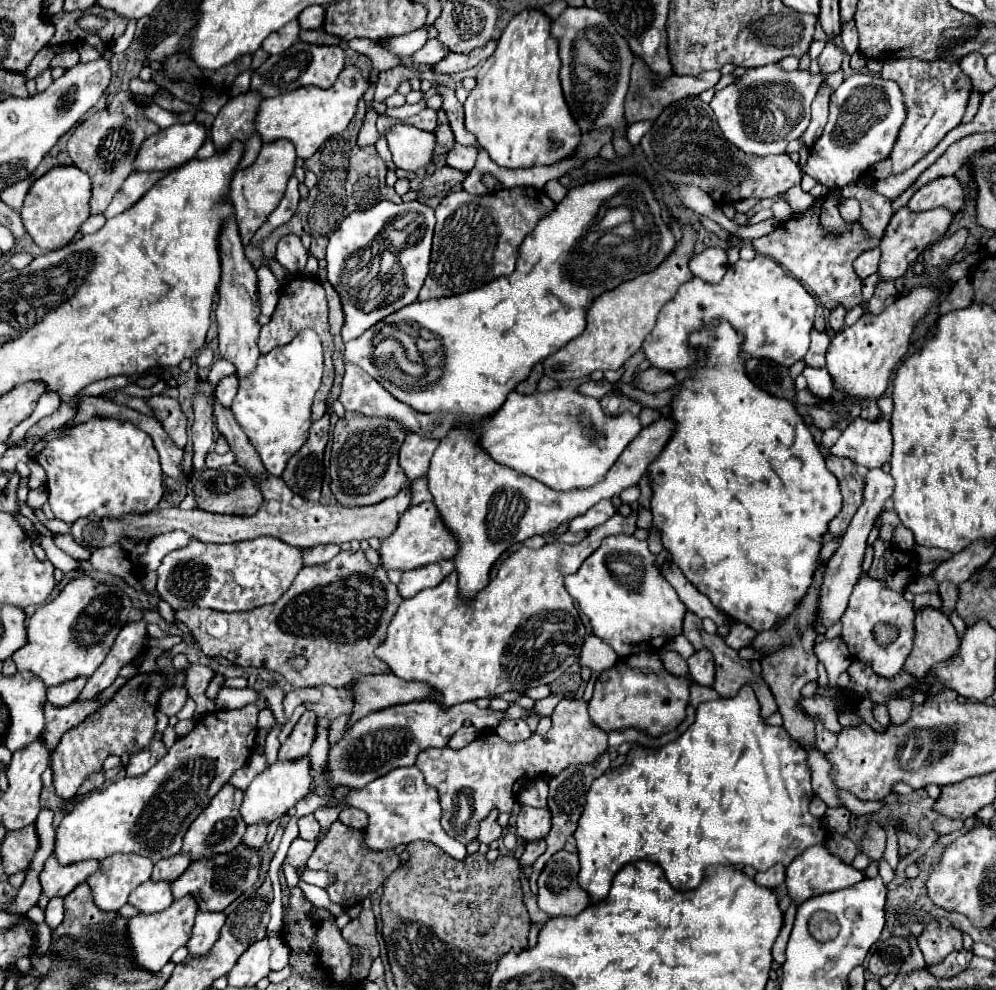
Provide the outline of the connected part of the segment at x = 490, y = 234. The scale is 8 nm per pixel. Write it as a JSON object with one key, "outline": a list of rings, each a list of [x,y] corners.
{"outline":[[[533,187],[499,189],[481,197],[469,195],[467,191],[453,191],[447,195],[435,209],[437,225],[431,271],[419,293],[419,301],[467,293],[497,277],[511,275],[523,239],[535,229],[539,219],[547,217],[553,209],[555,203],[545,191]]]}

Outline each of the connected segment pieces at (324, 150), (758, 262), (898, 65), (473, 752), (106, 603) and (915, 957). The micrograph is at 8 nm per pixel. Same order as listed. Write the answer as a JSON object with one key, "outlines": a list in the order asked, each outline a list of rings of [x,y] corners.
{"outlines":[[[[365,101],[357,103],[355,113],[357,115],[351,119],[351,123],[345,131],[327,139],[323,143],[323,147],[319,147],[319,151],[305,161],[305,167],[317,175],[317,185],[309,191],[309,197],[305,201],[299,201],[297,213],[287,223],[277,227],[273,233],[269,233],[261,241],[259,249],[255,249],[253,245],[245,247],[245,255],[255,267],[259,267],[259,257],[273,257],[279,239],[289,235],[289,233],[293,233],[293,235],[307,233],[311,237],[309,253],[321,261],[325,257],[325,245],[327,245],[331,231],[335,231],[335,227],[339,227],[339,223],[349,213],[363,211],[367,207],[373,207],[379,201],[401,203],[401,197],[395,193],[395,189],[387,187],[387,183],[385,183],[387,167],[381,161],[381,157],[377,155],[375,147],[359,147],[357,145],[357,133],[361,129],[363,119],[365,119]]],[[[757,255],[753,261],[739,259],[729,265],[719,283],[707,283],[699,277],[683,283],[675,297],[659,311],[655,329],[647,335],[641,349],[645,359],[657,369],[687,369],[699,357],[697,351],[689,347],[687,337],[693,331],[711,325],[715,319],[727,319],[745,337],[741,345],[741,353],[745,357],[765,357],[779,365],[791,367],[801,361],[809,349],[815,309],[817,303],[805,287],[797,283],[797,279],[789,277],[771,257]]],[[[915,57],[885,61],[881,77],[891,79],[901,87],[903,103],[907,107],[907,119],[903,121],[903,129],[899,131],[899,139],[891,151],[893,173],[903,173],[961,123],[971,95],[971,81],[957,63],[949,63],[945,59],[921,61]]],[[[581,699],[559,701],[553,709],[551,721],[553,727],[545,737],[533,733],[527,741],[507,743],[495,733],[481,733],[475,743],[459,751],[443,747],[419,753],[415,765],[425,775],[425,781],[439,791],[443,807],[441,827],[449,837],[455,837],[459,843],[469,845],[477,839],[479,823],[489,815],[491,809],[511,813],[517,791],[525,777],[529,777],[529,781],[544,773],[555,777],[569,765],[595,763],[609,747],[605,731],[599,731],[591,725],[587,703]]],[[[89,577],[71,579],[53,601],[35,611],[27,623],[29,643],[11,659],[17,665],[17,671],[33,673],[47,689],[77,677],[87,679],[103,663],[111,643],[115,643],[115,635],[125,625],[129,611],[131,601],[119,587],[103,585]]],[[[910,937],[909,941],[913,953],[903,961],[899,973],[911,973],[926,965],[923,954],[917,945],[917,937]]]]}

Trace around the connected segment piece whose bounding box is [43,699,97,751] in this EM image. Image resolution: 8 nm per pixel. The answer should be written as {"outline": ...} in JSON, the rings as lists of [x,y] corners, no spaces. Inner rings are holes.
{"outline":[[[93,699],[91,703],[71,703],[71,707],[63,707],[63,709],[57,709],[57,707],[51,707],[49,703],[43,705],[43,711],[45,711],[45,727],[43,727],[43,743],[49,751],[53,751],[63,733],[67,733],[69,729],[77,727],[89,713],[93,713],[97,709],[97,701]]]}

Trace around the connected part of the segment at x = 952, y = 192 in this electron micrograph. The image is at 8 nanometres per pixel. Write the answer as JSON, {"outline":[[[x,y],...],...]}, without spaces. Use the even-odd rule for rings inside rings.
{"outline":[[[939,177],[925,187],[921,187],[909,201],[911,211],[931,211],[945,207],[951,213],[957,213],[963,205],[963,189],[955,177]]]}

